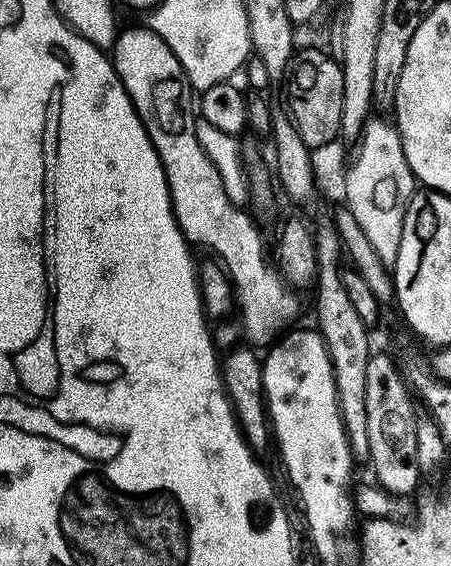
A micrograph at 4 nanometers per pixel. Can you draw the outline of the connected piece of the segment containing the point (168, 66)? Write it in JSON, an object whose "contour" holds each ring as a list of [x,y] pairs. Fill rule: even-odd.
{"contour":[[[141,26],[141,28],[128,28],[119,33],[112,43],[110,49],[110,59],[112,62],[112,68],[118,74],[118,78],[122,82],[122,86],[126,90],[126,94],[130,98],[130,102],[134,106],[134,110],[138,114],[138,118],[142,122],[142,126],[146,130],[146,134],[150,138],[150,142],[154,146],[154,150],[158,154],[158,158],[162,162],[162,170],[166,174],[166,182],[168,183],[168,193],[170,194],[170,202],[172,203],[172,213],[174,218],[178,222],[178,226],[182,230],[184,239],[188,241],[189,245],[197,246],[200,244],[210,248],[218,257],[216,257],[223,266],[226,273],[229,275],[229,279],[232,282],[234,304],[237,313],[240,312],[240,326],[242,332],[247,340],[245,340],[251,347],[261,348],[269,347],[291,324],[289,324],[300,306],[295,296],[295,291],[288,288],[284,283],[284,280],[279,274],[279,269],[271,264],[271,261],[266,258],[266,248],[264,246],[264,240],[254,224],[253,220],[244,213],[241,207],[230,202],[230,198],[226,198],[226,190],[222,190],[222,177],[218,175],[218,169],[214,166],[214,162],[210,162],[210,158],[206,154],[206,150],[202,150],[202,142],[198,142],[198,134],[196,133],[196,122],[198,119],[197,113],[194,111],[194,89],[191,84],[188,83],[187,78],[184,76],[182,66],[178,62],[178,58],[174,58],[174,54],[170,50],[170,46],[166,46],[166,42],[147,26]]]}

